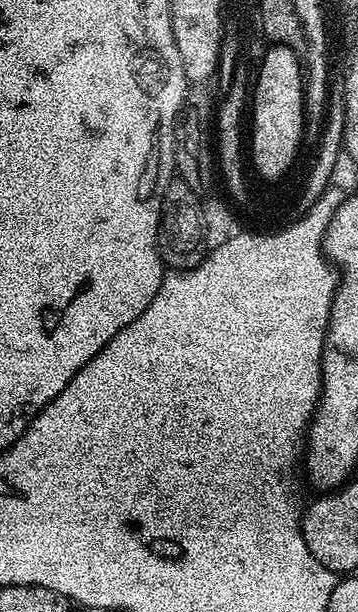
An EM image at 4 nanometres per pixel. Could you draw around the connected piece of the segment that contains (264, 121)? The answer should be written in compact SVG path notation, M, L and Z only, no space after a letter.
M277 50L267 56L267 64L263 64L263 72L259 80L259 108L257 109L257 130L253 132L253 151L257 154L256 164L261 169L260 175L265 181L269 176L280 176L283 168L289 167L291 152L295 152L295 144L299 141L299 72L295 72L295 60L291 60L291 52Z

